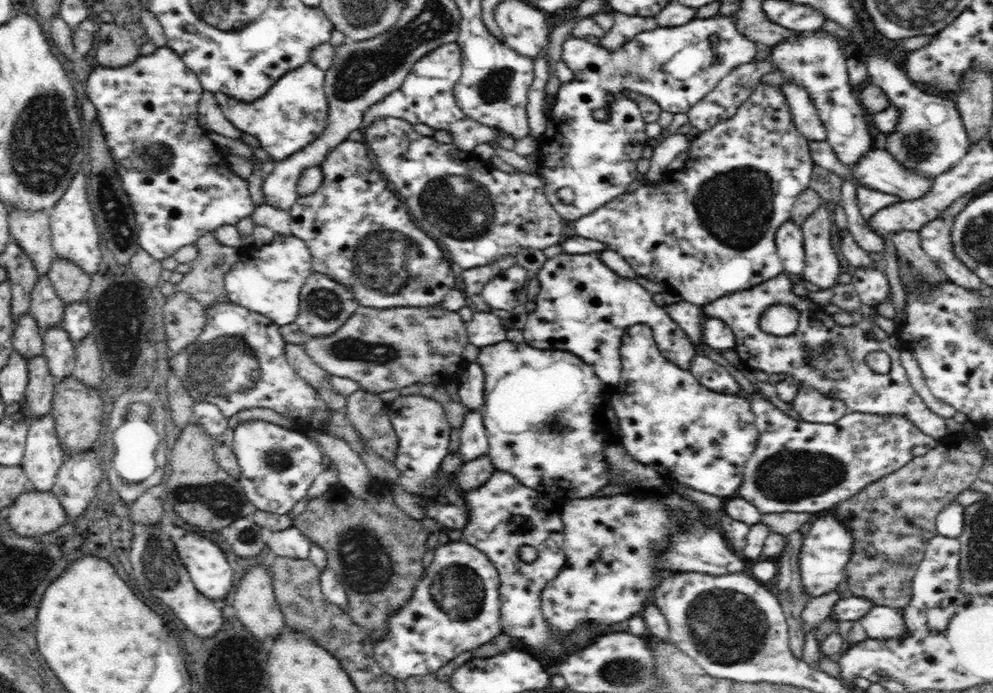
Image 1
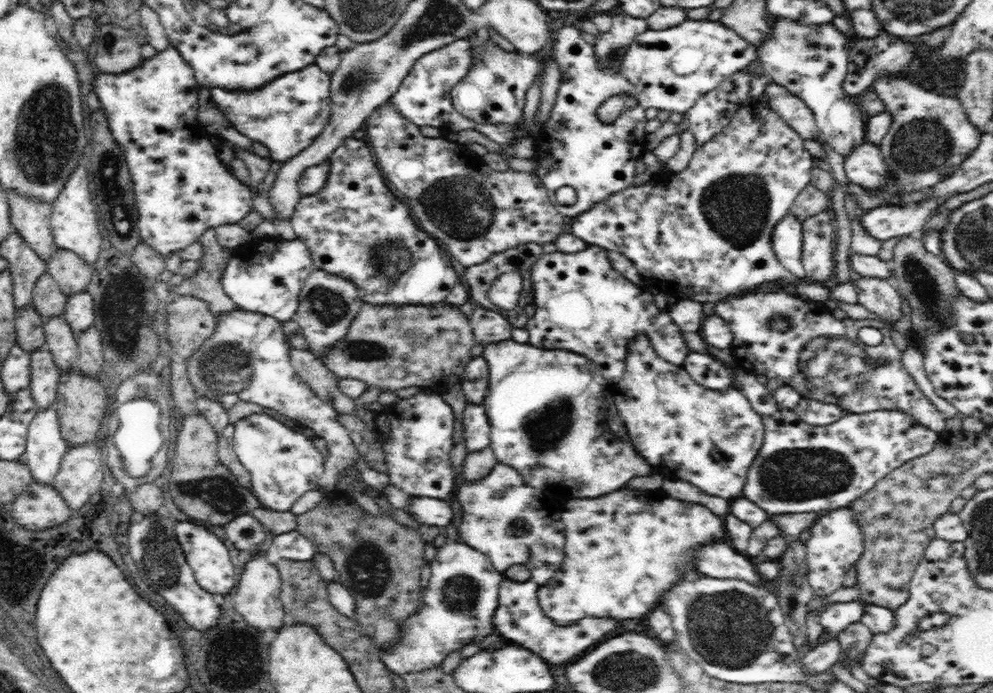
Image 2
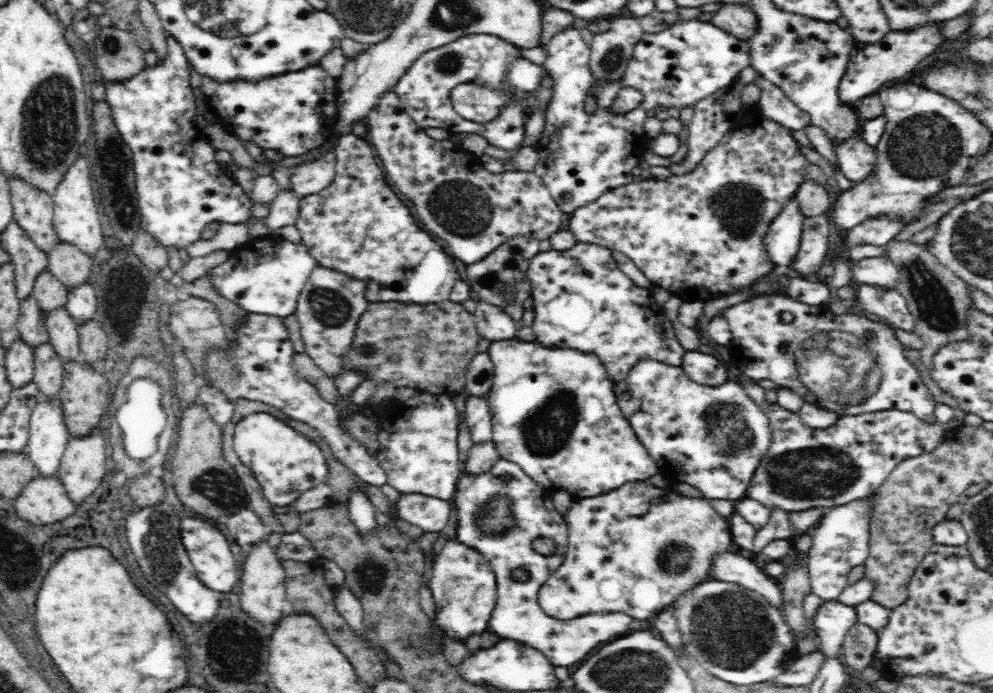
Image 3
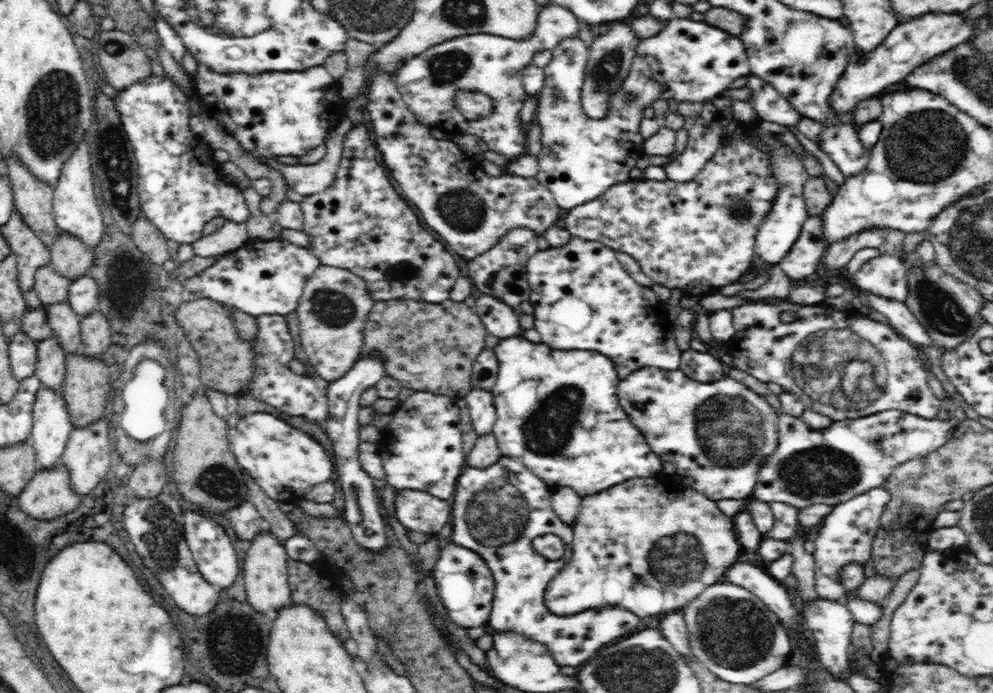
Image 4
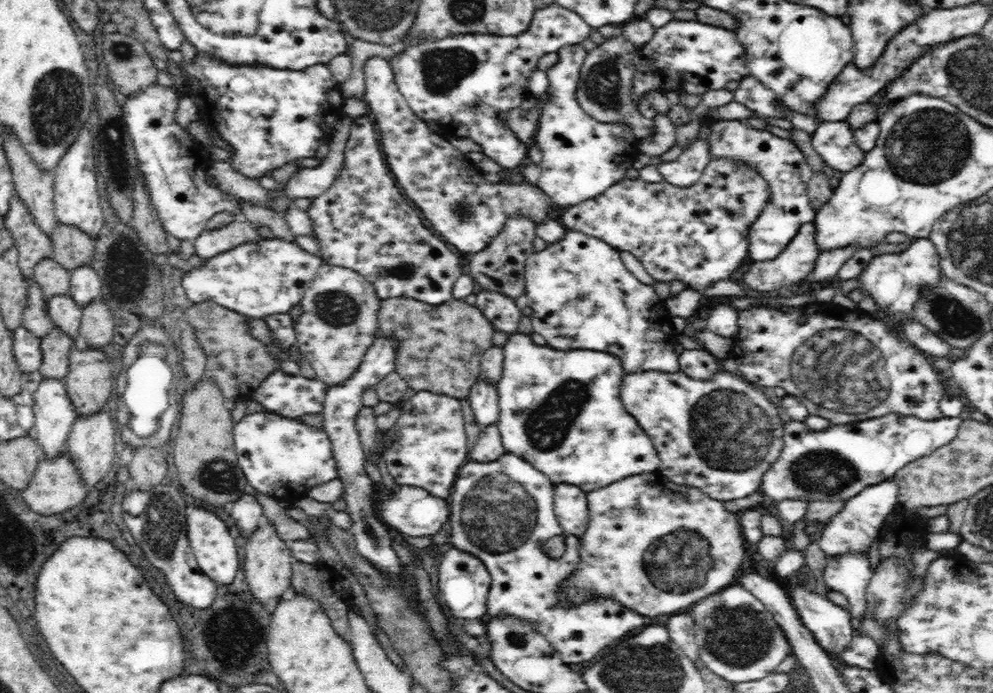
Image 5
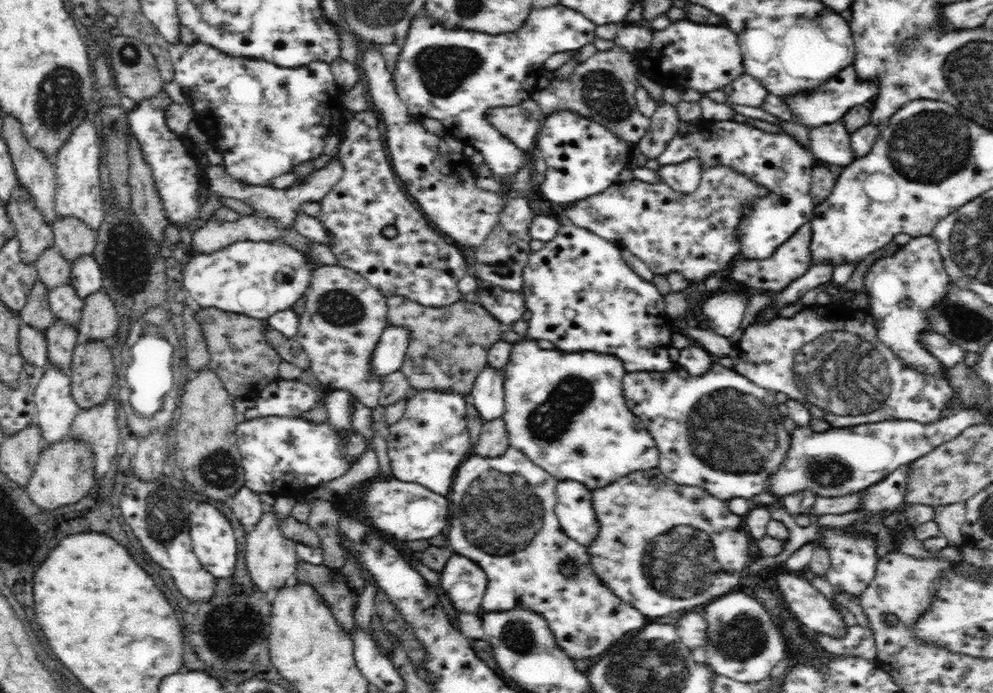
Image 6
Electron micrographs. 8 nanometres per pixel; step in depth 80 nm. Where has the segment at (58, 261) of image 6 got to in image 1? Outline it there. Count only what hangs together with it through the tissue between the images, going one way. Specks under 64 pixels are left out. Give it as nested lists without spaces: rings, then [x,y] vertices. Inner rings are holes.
[[[41,274],[31,292],[29,314],[42,331],[51,325],[60,325],[66,304],[60,300],[52,282],[46,274]]]

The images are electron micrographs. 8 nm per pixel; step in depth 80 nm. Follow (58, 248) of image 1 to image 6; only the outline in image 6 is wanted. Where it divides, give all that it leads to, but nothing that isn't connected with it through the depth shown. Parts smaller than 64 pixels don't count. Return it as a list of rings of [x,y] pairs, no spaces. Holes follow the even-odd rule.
[[[82,120],[71,132],[67,142],[62,144],[54,158],[57,174],[55,212],[57,217],[73,216],[80,218],[92,230],[98,230],[106,216],[103,208],[103,195],[100,190],[100,140],[96,134],[96,126],[90,120]]]

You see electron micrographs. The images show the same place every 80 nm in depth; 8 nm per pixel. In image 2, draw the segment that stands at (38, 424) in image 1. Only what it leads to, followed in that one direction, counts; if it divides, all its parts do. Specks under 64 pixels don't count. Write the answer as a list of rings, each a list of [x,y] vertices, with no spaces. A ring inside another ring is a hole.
[[[54,406],[39,410],[29,424],[21,462],[29,466],[35,482],[53,483],[69,445],[62,438],[61,423]]]

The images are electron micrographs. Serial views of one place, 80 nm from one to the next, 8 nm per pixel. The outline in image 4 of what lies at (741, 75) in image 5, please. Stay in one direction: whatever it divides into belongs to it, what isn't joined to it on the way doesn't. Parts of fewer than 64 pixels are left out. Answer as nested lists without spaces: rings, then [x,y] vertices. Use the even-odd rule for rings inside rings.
[[[689,18],[672,19],[658,31],[658,34],[639,40],[628,78],[620,92],[610,98],[609,116],[594,120],[583,112],[581,106],[589,48],[579,37],[570,37],[551,51],[552,59],[543,68],[546,76],[544,88],[537,96],[539,106],[535,118],[542,128],[542,151],[537,155],[539,169],[536,177],[540,184],[550,190],[556,205],[568,211],[594,201],[610,186],[631,180],[630,170],[636,166],[638,158],[645,155],[644,140],[639,132],[640,122],[643,120],[644,110],[651,108],[656,100],[702,103],[716,98],[737,78],[750,75],[748,55],[740,37],[710,26],[704,21],[693,21]]]

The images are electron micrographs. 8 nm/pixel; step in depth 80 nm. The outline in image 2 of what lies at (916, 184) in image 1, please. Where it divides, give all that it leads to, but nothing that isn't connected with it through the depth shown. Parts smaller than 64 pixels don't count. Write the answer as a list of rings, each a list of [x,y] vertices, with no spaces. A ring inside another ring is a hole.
[[[866,142],[844,157],[844,169],[850,182],[867,190],[883,186],[887,180],[886,161],[881,150]]]

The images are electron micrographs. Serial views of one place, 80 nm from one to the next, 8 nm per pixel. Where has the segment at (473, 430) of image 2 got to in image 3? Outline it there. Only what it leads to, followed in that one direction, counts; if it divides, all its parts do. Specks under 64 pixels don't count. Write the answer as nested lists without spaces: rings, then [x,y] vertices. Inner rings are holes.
[[[469,394],[465,401],[465,418],[473,444],[484,444],[491,440],[493,418],[487,397],[478,398]]]

